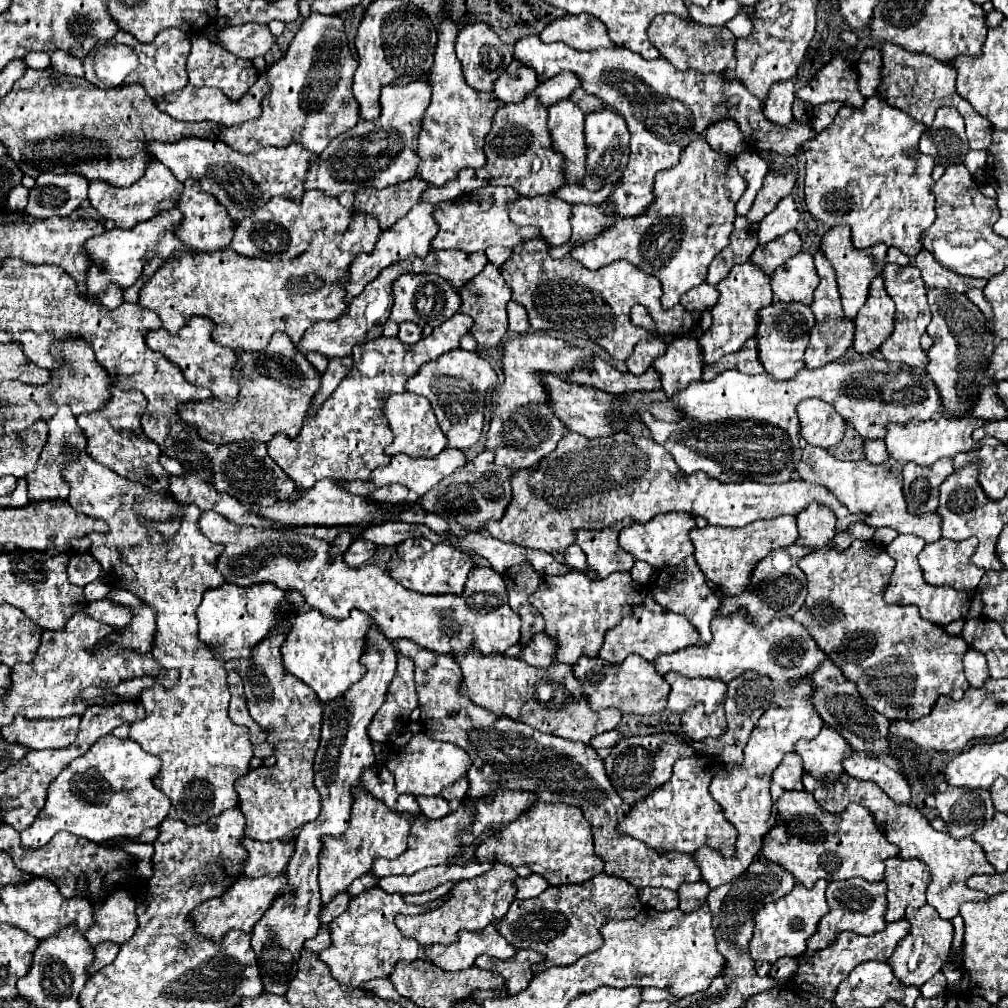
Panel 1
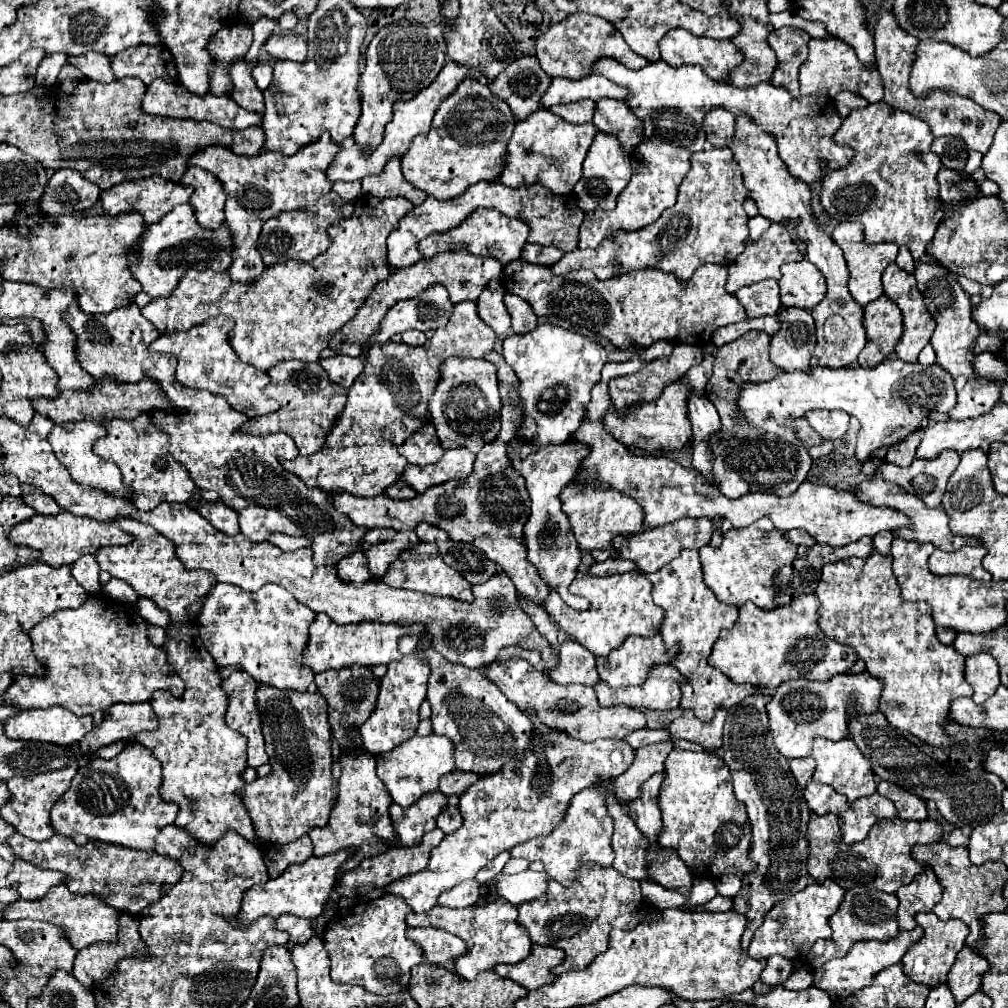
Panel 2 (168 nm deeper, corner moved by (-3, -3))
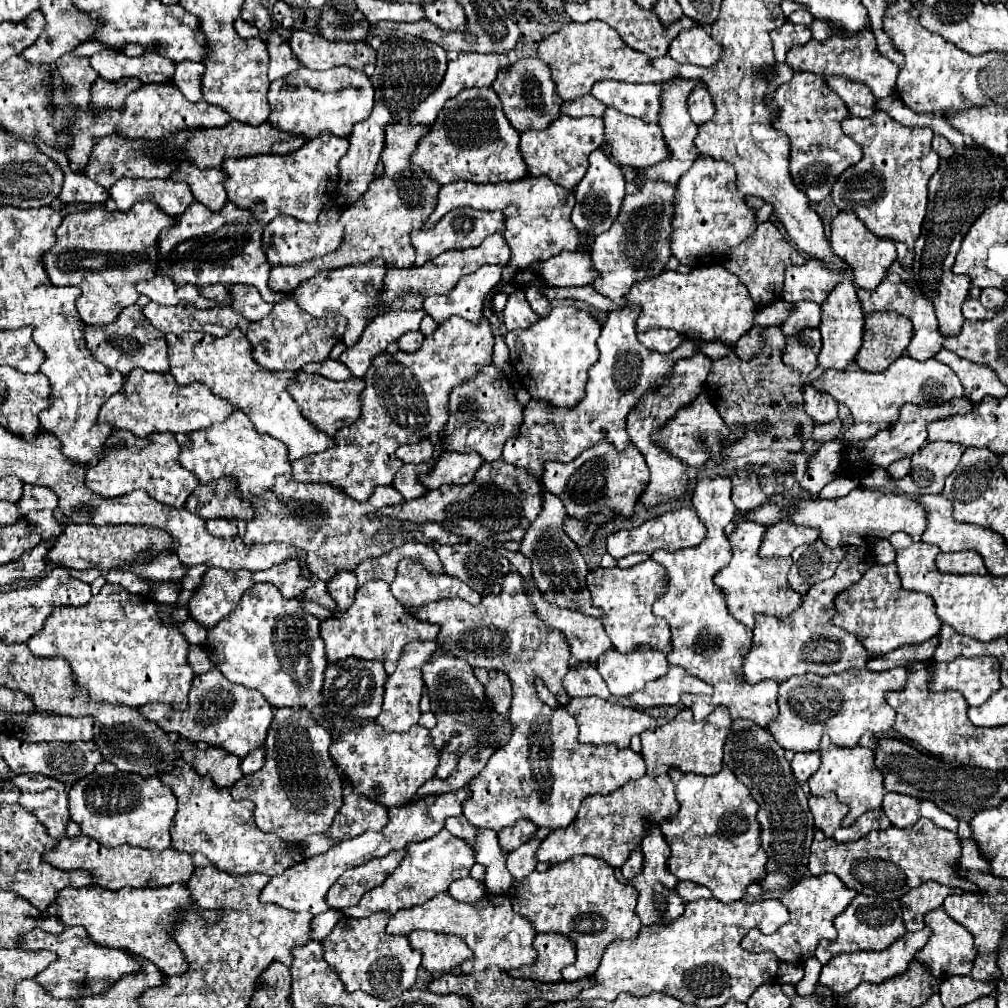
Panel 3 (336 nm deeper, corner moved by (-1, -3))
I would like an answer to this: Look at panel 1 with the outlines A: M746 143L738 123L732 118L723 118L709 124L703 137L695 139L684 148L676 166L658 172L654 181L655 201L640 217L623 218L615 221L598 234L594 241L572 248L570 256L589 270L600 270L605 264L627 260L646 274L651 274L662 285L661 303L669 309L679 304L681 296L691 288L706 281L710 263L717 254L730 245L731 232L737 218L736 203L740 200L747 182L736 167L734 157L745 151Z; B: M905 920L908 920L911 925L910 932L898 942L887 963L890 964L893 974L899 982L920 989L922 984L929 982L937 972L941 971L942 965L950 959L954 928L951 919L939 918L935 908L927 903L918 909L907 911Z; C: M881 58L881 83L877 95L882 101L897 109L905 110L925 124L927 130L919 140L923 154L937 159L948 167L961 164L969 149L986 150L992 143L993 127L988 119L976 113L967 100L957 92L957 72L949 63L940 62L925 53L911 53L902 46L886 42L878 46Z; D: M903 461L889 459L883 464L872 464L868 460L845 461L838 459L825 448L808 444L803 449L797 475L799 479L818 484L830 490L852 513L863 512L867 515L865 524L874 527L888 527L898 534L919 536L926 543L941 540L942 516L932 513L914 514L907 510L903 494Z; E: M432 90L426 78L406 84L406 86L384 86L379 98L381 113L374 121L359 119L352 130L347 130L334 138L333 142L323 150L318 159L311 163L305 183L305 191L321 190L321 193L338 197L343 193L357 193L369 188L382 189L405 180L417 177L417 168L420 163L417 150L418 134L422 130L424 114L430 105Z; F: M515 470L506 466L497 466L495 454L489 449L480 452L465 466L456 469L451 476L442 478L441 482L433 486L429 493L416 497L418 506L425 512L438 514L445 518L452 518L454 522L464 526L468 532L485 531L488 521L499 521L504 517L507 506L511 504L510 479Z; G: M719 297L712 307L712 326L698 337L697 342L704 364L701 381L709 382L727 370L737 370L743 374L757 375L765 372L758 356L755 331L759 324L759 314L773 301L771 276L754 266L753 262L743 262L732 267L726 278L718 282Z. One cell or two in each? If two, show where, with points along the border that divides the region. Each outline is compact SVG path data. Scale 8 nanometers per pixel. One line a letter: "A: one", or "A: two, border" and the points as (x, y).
A: two, border (703, 137), (713, 149), (733, 157)
B: one
C: two, border (927, 127), (941, 108), (953, 108), (963, 120), (969, 148)
D: one
E: one
F: one
G: two, border (752, 337), (739, 349), (724, 355), (718, 361), (704, 367)

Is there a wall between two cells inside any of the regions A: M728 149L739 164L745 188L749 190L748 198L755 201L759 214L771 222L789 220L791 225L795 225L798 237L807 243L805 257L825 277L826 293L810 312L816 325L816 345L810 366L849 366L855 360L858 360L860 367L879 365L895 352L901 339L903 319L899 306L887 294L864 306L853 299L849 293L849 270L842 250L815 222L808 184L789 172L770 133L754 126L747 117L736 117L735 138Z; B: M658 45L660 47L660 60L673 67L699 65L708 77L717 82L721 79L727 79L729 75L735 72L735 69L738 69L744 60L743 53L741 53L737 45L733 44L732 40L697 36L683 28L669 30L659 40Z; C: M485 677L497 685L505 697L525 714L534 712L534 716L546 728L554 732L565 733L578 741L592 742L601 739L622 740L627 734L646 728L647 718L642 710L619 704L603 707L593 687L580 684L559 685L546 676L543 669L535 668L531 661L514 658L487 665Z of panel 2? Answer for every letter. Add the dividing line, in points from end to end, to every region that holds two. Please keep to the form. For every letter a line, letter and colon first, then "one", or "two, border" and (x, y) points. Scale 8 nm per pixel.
A: two, border (863, 306), (862, 324), (865, 330), (866, 342), (857, 356), (858, 359)
B: one
C: one

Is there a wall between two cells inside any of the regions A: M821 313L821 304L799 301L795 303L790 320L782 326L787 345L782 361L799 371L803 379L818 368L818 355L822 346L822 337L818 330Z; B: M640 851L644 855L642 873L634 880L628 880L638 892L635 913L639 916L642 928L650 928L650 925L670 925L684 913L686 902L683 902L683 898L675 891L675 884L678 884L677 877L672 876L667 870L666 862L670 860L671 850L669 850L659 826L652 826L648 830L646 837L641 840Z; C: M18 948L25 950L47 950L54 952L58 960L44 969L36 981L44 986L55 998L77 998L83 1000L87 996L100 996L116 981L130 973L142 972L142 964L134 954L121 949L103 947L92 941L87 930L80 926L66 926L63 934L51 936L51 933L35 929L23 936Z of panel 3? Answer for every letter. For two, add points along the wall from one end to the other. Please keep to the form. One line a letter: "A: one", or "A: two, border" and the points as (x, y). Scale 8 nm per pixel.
A: two, border (817, 328), (805, 327), (793, 335), (786, 336)
B: one
C: one

